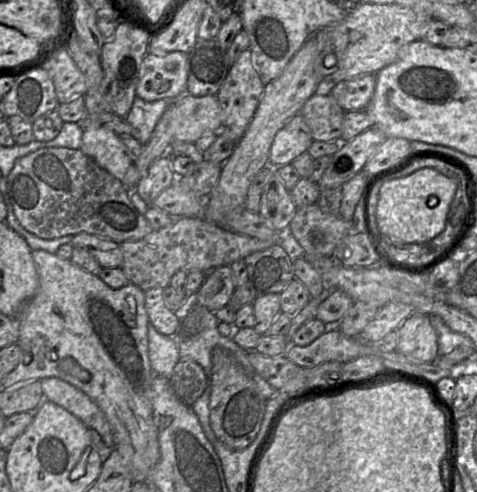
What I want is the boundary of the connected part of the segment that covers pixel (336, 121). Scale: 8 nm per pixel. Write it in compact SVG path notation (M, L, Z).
M314 94L300 113L314 141L340 142L345 111L331 94Z

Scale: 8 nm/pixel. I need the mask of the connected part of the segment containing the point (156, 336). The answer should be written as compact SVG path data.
M149 324L148 340L152 369L158 375L168 379L180 359L177 339L161 334Z

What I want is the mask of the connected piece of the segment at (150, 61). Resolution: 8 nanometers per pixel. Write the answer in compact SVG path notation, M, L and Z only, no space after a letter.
M170 52L164 56L147 53L140 69L140 79L136 87L136 97L145 101L159 99L176 100L188 93L187 53Z

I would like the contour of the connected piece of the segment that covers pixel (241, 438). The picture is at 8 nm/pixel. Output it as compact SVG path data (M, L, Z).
M223 347L211 351L210 426L216 437L234 450L242 450L256 438L266 409L266 399L231 352Z

